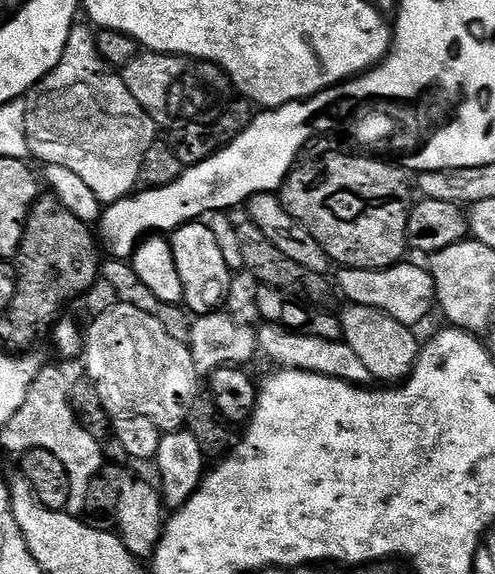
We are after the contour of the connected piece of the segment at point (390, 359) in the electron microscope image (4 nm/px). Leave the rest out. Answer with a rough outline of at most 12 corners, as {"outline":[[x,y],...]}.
{"outline":[[371,307],[340,311],[342,339],[386,385],[413,371],[411,328]]}

